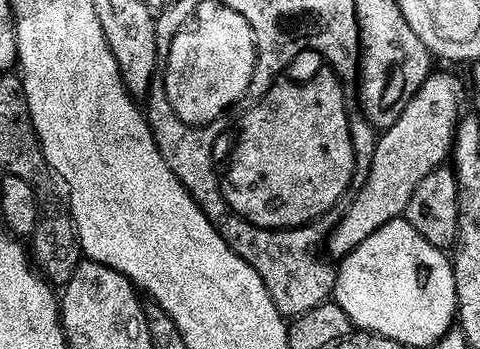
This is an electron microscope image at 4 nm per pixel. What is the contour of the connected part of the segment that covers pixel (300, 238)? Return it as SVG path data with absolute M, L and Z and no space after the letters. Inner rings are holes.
M156 83L150 88L148 98L148 120L150 129L154 132L156 147L160 147L160 155L164 155L164 163L172 167L176 179L190 192L190 197L204 211L206 218L212 223L212 227L218 229L218 234L264 279L264 287L268 287L268 295L272 295L272 303L287 319L303 317L308 315L308 311L316 311L316 307L327 304L334 296L334 288L338 285L338 269L330 266L331 262L325 256L318 257L318 252L323 252L324 246L328 241L327 230L318 229L319 227L307 227L304 229L261 229L252 223L248 223L243 217L228 208L220 188L220 169L214 166L214 144L218 141L217 128L214 127L195 127L186 125L174 113L172 103L169 102L168 91L162 83Z

